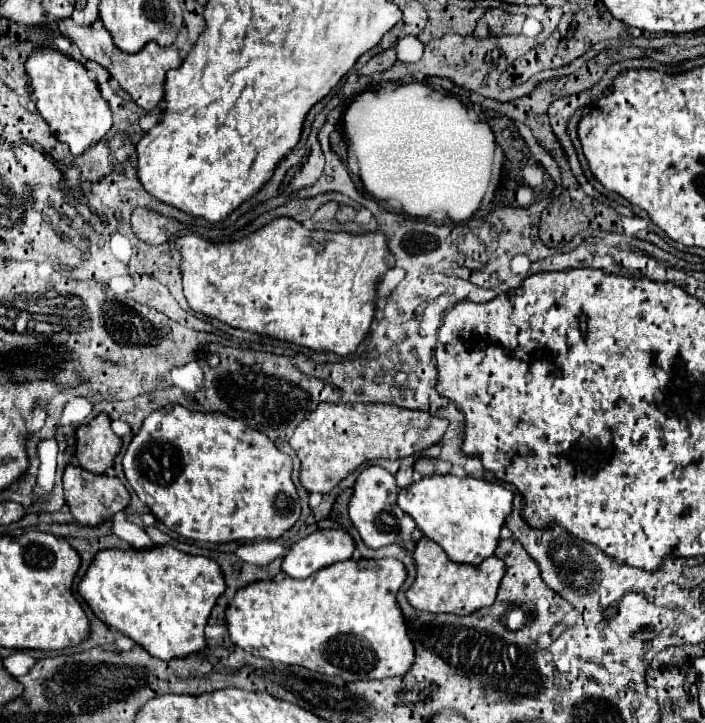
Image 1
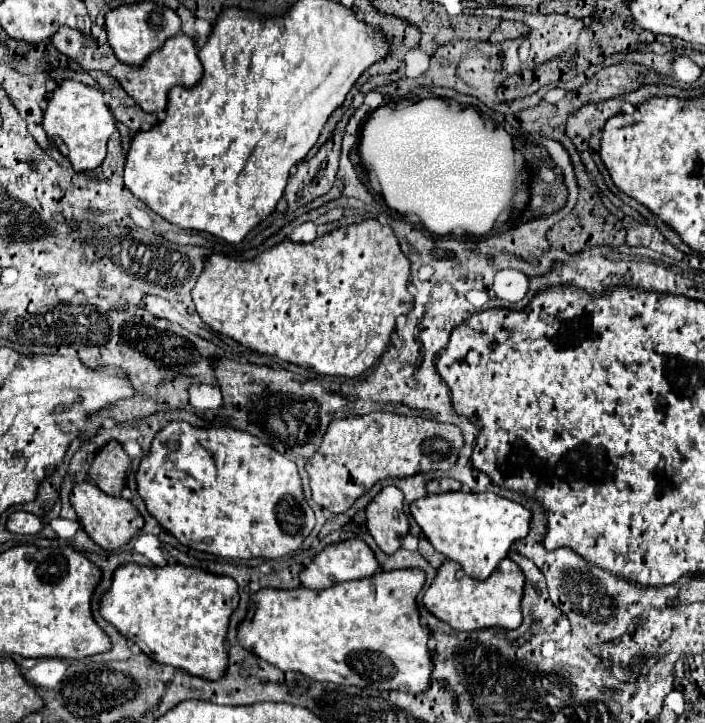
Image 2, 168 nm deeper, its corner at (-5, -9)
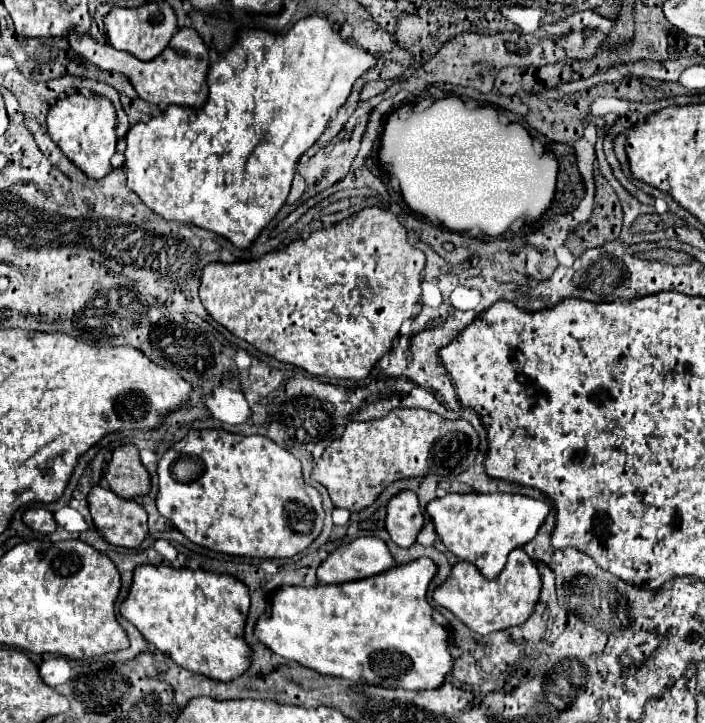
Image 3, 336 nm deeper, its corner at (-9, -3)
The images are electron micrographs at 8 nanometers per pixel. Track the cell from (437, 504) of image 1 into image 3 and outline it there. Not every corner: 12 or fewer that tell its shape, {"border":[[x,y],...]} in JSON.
{"border":[[510,493],[426,505],[458,559],[494,579],[550,507]]}

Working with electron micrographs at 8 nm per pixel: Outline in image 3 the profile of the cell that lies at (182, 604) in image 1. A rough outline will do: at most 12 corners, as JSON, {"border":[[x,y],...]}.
{"border":[[138,565],[120,615],[216,681],[250,663],[248,587]]}

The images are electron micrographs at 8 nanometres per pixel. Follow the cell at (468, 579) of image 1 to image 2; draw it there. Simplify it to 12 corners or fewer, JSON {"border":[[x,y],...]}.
{"border":[[506,557],[484,581],[446,561],[424,607],[458,631],[518,629],[524,573]]}

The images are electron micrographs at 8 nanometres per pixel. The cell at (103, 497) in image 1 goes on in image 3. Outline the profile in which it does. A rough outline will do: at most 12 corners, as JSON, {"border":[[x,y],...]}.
{"border":[[100,485],[88,493],[94,527],[116,547],[138,547],[148,515]]}

